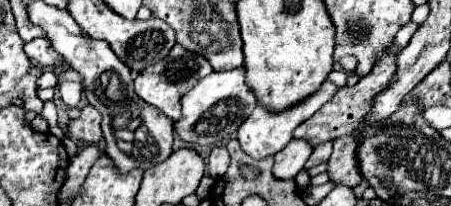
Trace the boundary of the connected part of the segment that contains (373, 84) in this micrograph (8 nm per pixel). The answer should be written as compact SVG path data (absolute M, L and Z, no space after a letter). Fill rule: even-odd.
M390 55L386 59L382 59L366 77L362 77L354 87L340 87L334 97L322 105L316 115L312 115L310 119L306 119L302 125L298 125L294 129L294 137L296 139L306 139L312 147L324 143L324 141L332 141L334 137L340 137L340 135L348 135L348 133L354 133L354 129L360 127L360 123L364 121L364 111L370 111L370 105L372 105L372 99L376 93L380 93L392 79L396 71L396 55Z

